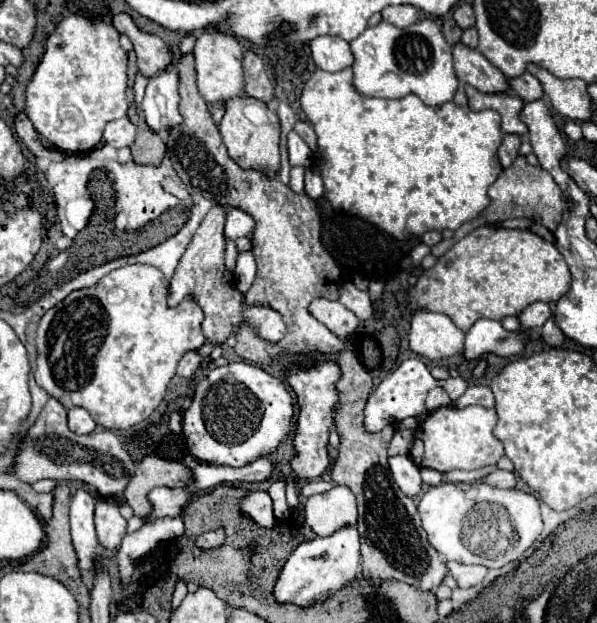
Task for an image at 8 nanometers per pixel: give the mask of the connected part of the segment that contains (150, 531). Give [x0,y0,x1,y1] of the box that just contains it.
[116,515,184,587]

